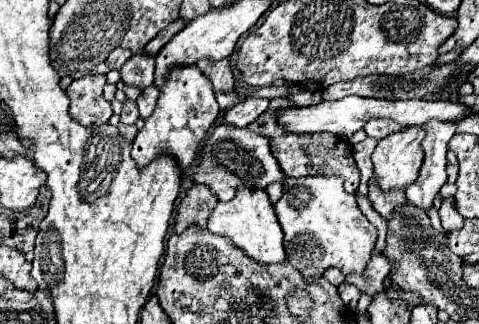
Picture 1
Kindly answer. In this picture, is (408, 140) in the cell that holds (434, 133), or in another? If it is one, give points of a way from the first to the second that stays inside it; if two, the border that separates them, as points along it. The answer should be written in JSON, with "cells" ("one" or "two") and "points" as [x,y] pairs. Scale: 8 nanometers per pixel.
{"cells":"two","points":[[404,190],[407,190],[409,185],[412,185],[417,180],[421,165],[423,164],[424,151],[422,142],[425,134],[421,126]]}

